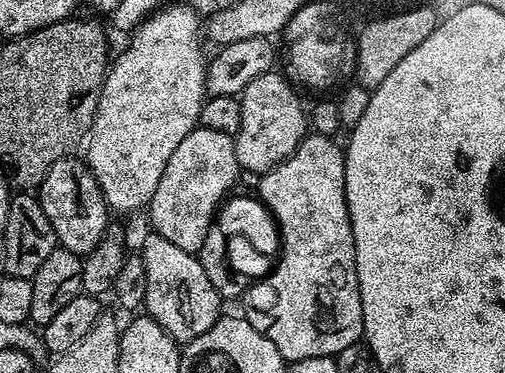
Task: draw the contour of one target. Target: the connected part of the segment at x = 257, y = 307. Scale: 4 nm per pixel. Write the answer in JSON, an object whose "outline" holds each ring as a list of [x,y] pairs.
{"outline":[[[311,132],[303,137],[298,144],[298,149],[287,161],[281,161],[275,169],[270,169],[257,178],[257,196],[273,213],[281,234],[281,253],[273,272],[265,279],[255,280],[246,290],[244,316],[248,323],[252,323],[252,327],[256,327],[256,331],[261,331],[262,321],[266,321],[262,313],[270,309],[270,297],[278,297],[278,301],[286,301],[286,297],[294,297],[294,293],[290,293],[290,289],[298,285],[294,277],[302,277],[302,285],[310,281],[310,289],[314,289],[310,297],[320,295],[318,289],[328,289],[330,281],[320,277],[322,273],[332,273],[332,277],[336,275],[340,281],[346,281],[346,287],[350,287],[350,283],[358,283],[358,275],[352,275],[352,269],[356,269],[356,255],[350,212],[346,202],[346,154],[343,146],[341,144],[338,146],[336,142],[334,137],[322,137],[318,133]]]}

